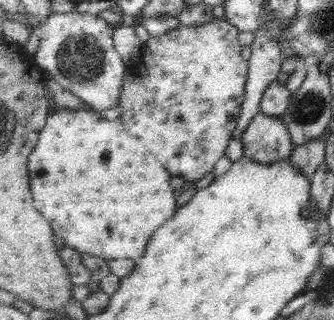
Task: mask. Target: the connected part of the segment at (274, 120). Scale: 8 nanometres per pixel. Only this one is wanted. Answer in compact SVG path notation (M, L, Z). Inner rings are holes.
M261 111L241 137L244 155L258 163L273 164L293 155L296 147L282 117Z

